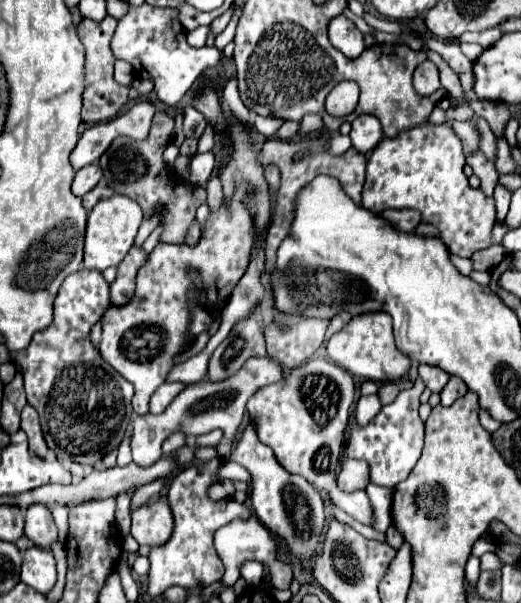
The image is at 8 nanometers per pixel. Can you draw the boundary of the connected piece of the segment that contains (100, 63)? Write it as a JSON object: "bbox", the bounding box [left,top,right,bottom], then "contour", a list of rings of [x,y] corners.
{"bbox":[77,16,129,124],"contour":[[[105,16],[105,20],[95,22],[89,18],[83,18],[81,24],[77,26],[79,38],[85,46],[85,70],[83,70],[83,78],[85,78],[85,86],[83,86],[83,112],[81,118],[87,124],[97,124],[97,122],[107,122],[111,118],[115,118],[115,114],[121,110],[121,106],[129,100],[129,88],[121,86],[113,80],[113,62],[115,56],[111,52],[111,38],[113,32],[117,28],[117,20],[113,16]]]}

